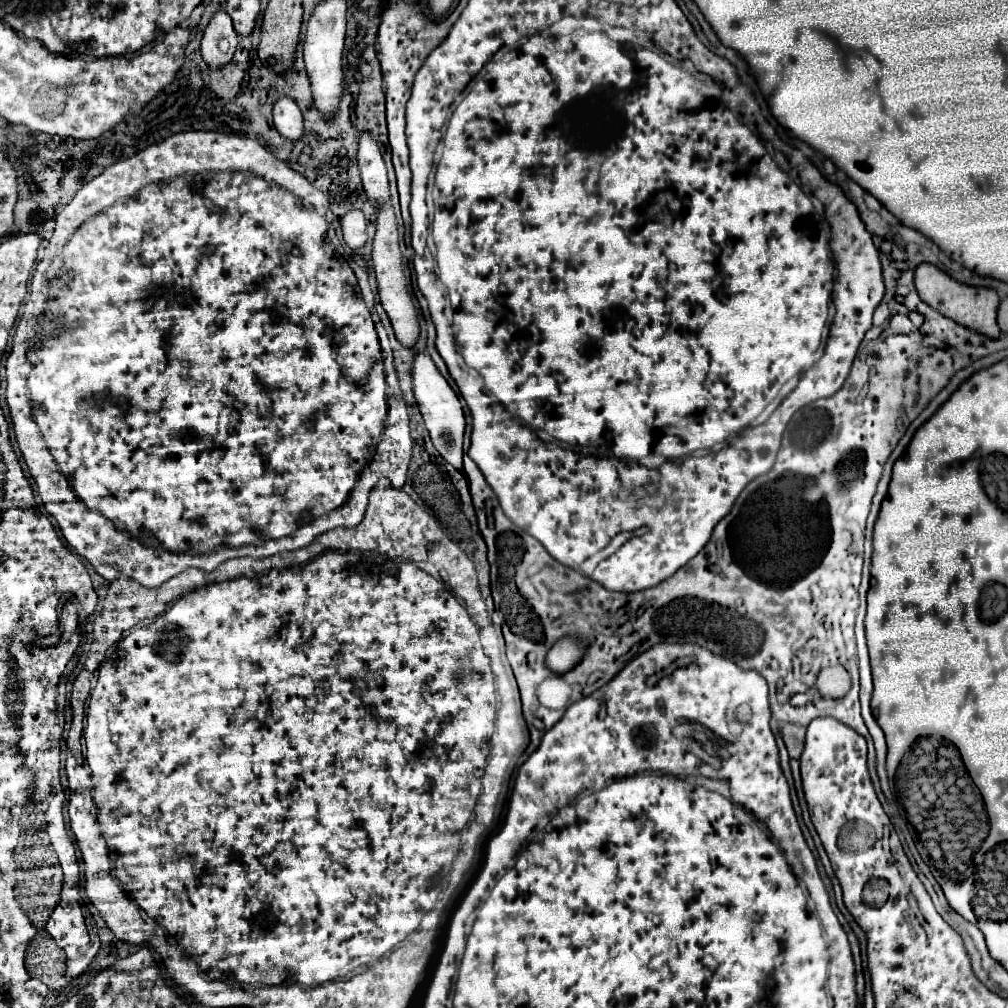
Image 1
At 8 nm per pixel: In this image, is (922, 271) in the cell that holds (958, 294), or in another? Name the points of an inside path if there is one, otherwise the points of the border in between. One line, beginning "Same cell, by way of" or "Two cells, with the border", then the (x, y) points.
Same cell, by way of (939, 282)

